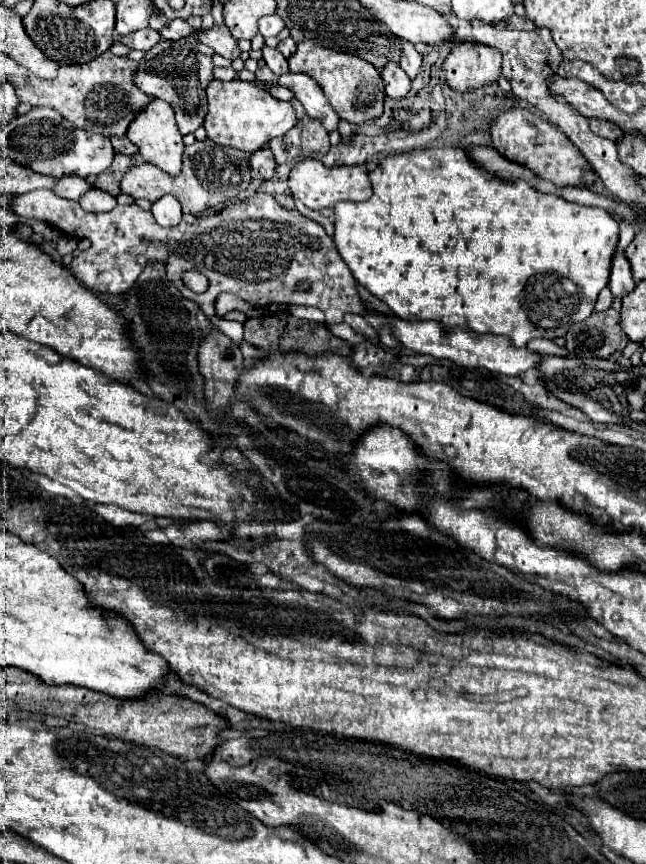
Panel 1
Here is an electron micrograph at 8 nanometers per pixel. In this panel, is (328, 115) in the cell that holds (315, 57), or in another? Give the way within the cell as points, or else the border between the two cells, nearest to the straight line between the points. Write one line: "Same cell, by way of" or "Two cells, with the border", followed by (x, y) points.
Two cells, with the border (289, 71), (311, 76), (320, 85), (326, 98), (330, 101), (331, 107), (334, 107), (334, 110), (336, 110), (341, 119)

